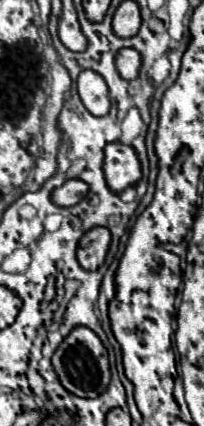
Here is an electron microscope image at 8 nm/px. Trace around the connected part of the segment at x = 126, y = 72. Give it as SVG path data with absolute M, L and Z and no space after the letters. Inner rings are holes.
M123 48L117 52L115 56L115 66L117 72L123 80L133 80L139 74L139 66L141 66L141 54L133 48Z

